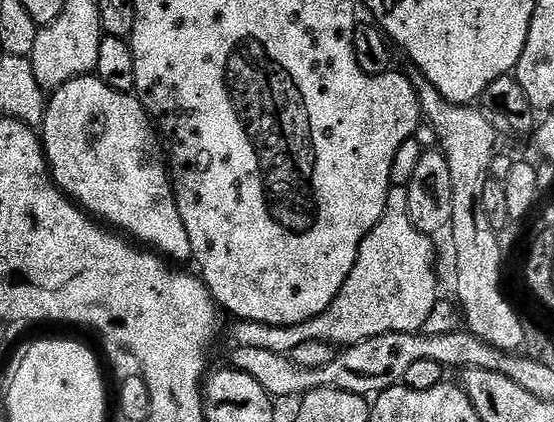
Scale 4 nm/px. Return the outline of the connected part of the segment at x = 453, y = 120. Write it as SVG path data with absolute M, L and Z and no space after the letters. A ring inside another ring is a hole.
M412 71L410 78L412 86L417 90L422 115L426 123L436 131L438 147L443 157L449 162L449 174L453 177L453 218L449 225L449 233L451 232L451 244L455 247L455 292L459 295L457 304L461 309L466 331L472 332L477 338L484 339L489 345L500 348L501 351L518 353L524 347L523 324L525 320L523 316L519 317L515 313L514 306L507 301L507 296L503 293L503 250L505 248L500 243L499 233L493 230L479 204L482 187L485 186L489 177L491 157L497 152L494 128L496 125L492 117L484 114L478 107L450 104L437 90L437 86L430 84L420 72Z

